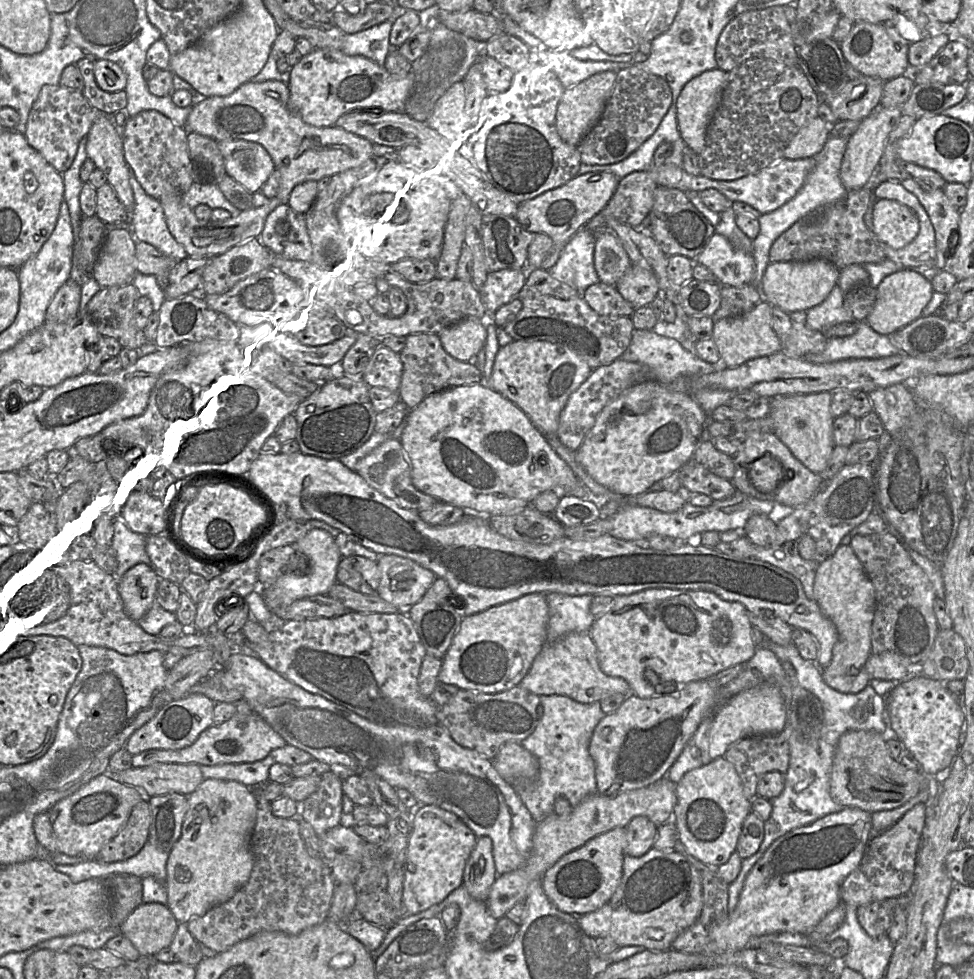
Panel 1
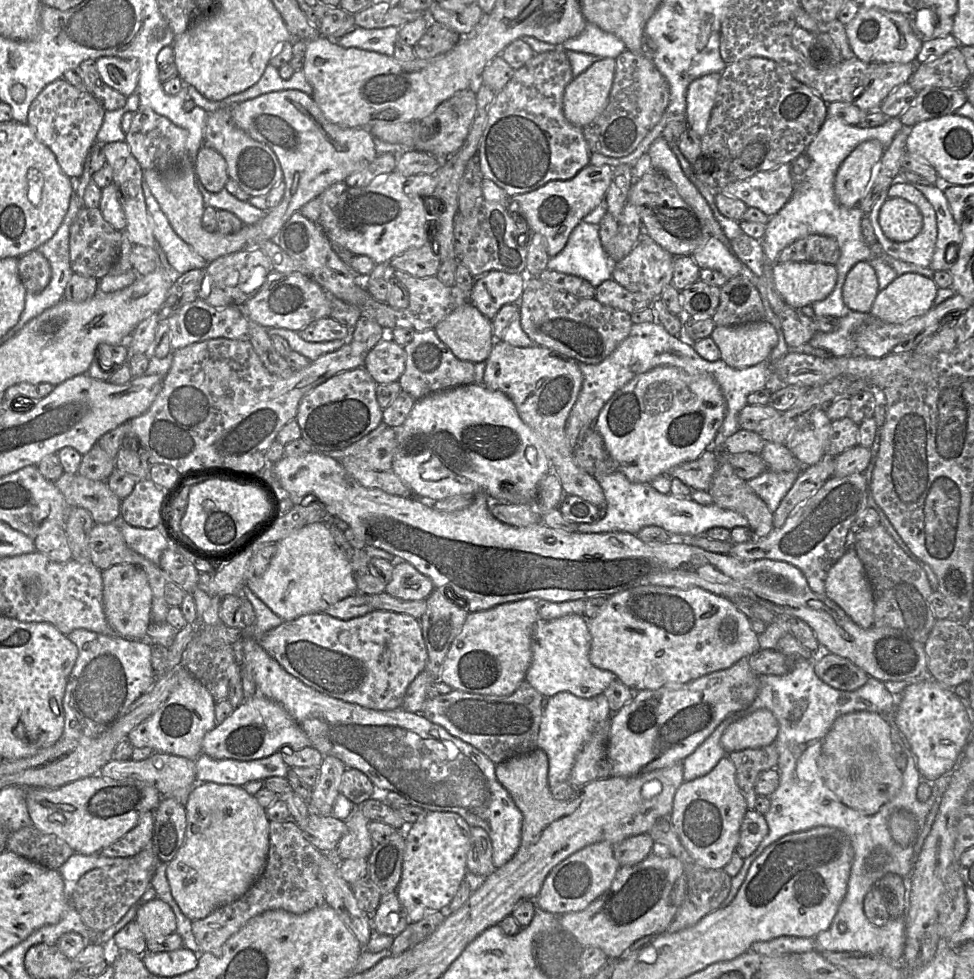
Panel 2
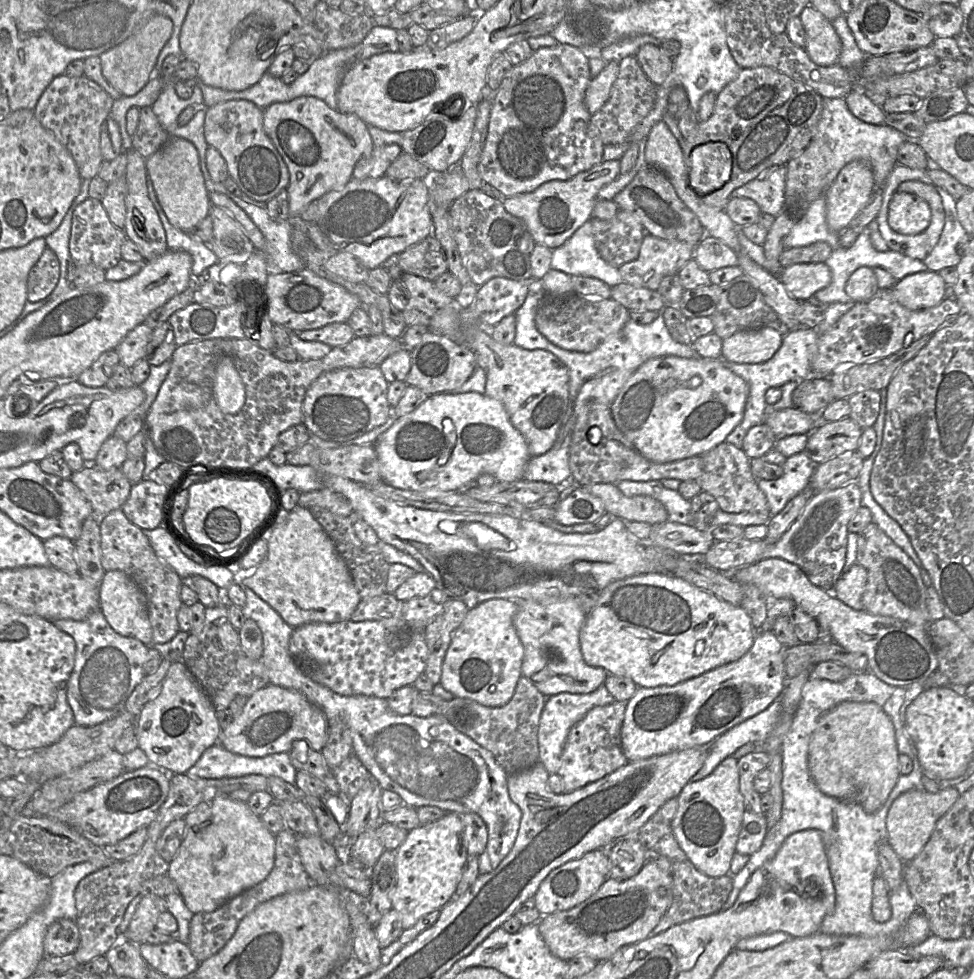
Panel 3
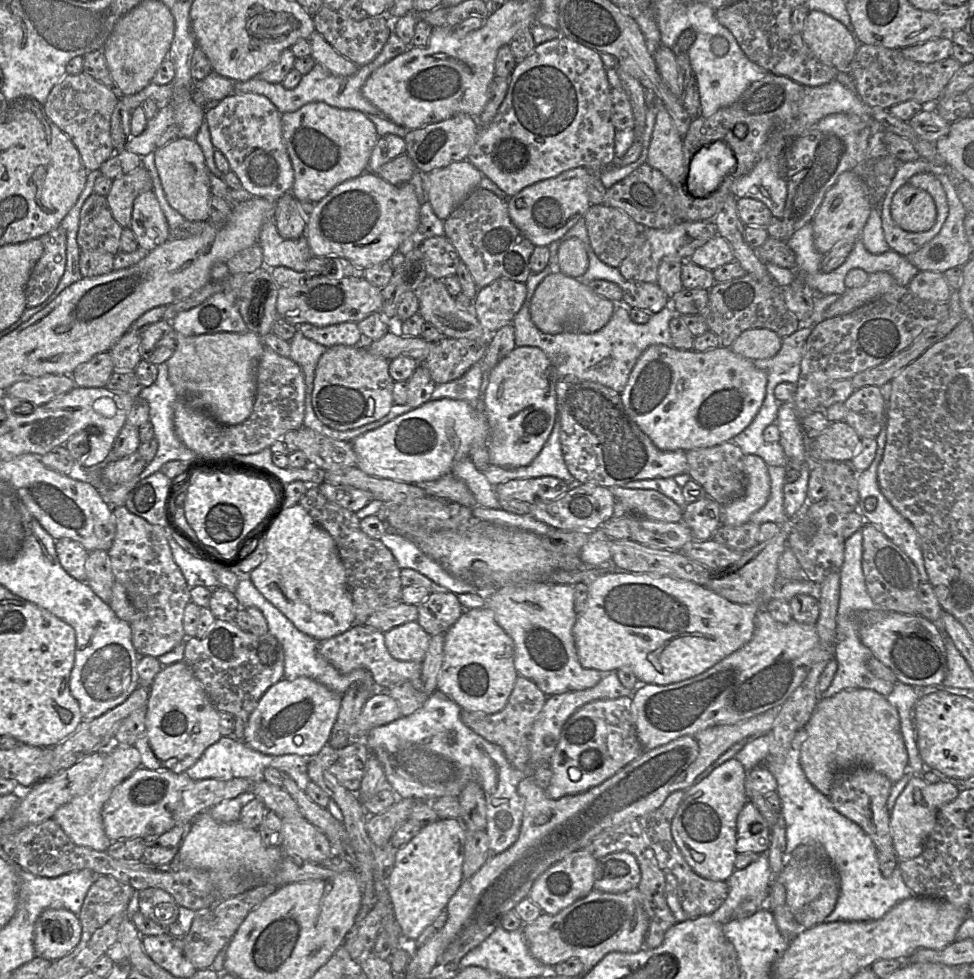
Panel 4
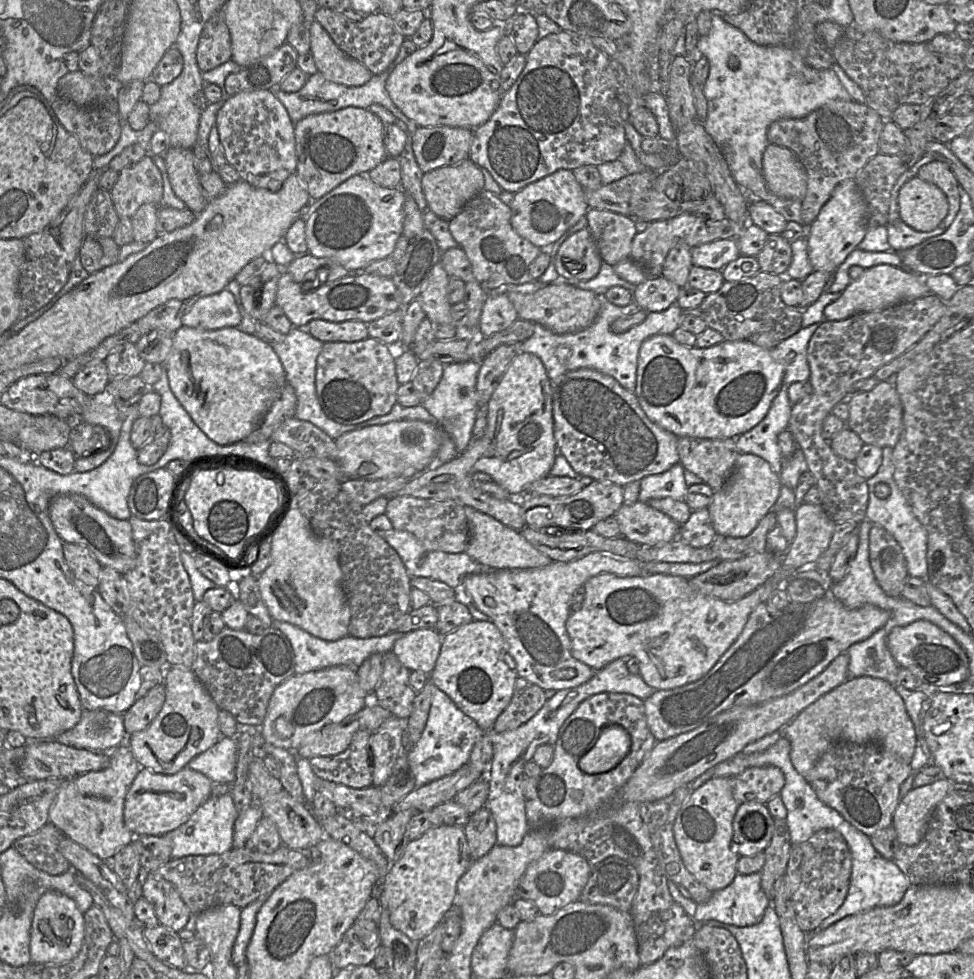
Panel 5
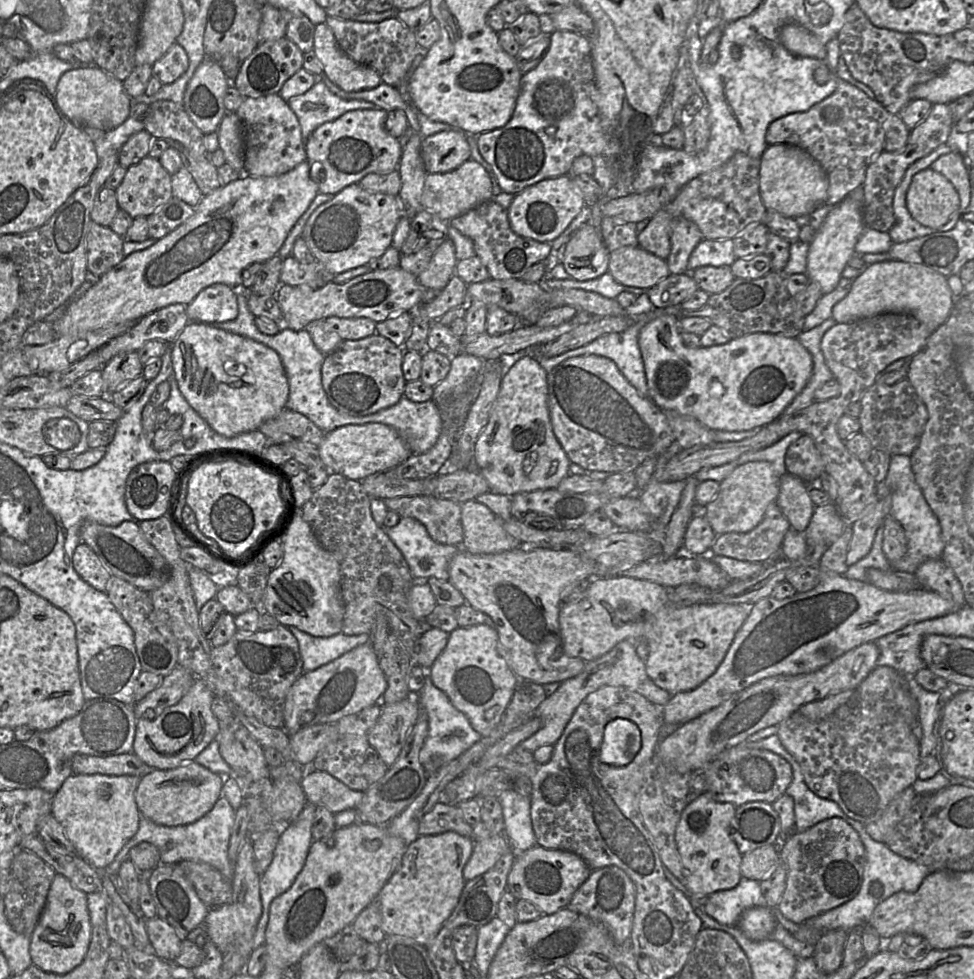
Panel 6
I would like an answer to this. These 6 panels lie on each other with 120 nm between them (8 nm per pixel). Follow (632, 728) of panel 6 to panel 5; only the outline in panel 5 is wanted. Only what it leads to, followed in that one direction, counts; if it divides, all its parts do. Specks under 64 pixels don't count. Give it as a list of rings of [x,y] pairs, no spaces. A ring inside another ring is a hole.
[[[619,725],[605,727],[595,745],[578,762],[586,774],[599,774],[616,767],[628,754],[631,747],[629,733]]]

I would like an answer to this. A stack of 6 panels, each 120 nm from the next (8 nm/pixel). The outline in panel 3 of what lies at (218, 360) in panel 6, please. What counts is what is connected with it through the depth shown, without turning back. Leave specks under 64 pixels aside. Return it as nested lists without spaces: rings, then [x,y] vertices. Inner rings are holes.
[[[221,358],[218,362],[213,393],[224,413],[235,414],[245,404],[245,386],[231,358]]]

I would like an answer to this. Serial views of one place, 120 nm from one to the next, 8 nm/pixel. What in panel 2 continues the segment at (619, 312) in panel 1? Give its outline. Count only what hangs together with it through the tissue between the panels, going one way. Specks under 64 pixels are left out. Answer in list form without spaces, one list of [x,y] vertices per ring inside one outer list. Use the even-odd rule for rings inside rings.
[[[612,278],[596,287],[595,298],[602,304],[629,314],[650,307],[655,299],[645,294],[628,291]]]

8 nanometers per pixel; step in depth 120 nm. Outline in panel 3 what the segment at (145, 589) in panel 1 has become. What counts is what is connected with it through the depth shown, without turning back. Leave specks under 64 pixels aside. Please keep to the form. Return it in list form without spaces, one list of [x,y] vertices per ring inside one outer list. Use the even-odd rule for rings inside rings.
[[[120,570],[106,571],[99,584],[99,600],[105,619],[116,633],[151,646],[152,627],[147,599],[141,588],[129,576]]]

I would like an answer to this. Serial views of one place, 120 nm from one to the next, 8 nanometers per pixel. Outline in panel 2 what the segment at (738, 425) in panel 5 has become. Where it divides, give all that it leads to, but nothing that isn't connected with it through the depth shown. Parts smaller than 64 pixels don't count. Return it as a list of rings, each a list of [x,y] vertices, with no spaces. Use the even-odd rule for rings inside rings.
[[[658,366],[635,376],[606,402],[593,423],[617,463],[617,471],[636,483],[650,483],[674,466],[697,459],[713,445],[727,412],[726,400],[709,373],[690,374],[674,366]]]

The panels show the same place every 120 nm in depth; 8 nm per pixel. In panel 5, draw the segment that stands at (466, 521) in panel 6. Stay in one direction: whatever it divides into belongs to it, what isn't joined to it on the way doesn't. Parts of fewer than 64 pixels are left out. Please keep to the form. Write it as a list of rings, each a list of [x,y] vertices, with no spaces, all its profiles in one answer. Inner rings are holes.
[[[465,506],[469,542],[465,552],[474,560],[495,569],[532,569],[546,566],[552,559],[535,549],[521,534],[492,516]]]

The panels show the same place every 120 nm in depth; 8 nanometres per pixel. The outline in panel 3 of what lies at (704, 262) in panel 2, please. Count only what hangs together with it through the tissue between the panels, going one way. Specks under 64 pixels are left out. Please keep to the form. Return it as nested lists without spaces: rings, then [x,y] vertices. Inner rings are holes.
[[[709,235],[696,245],[693,259],[706,272],[739,265],[737,254],[724,242]]]

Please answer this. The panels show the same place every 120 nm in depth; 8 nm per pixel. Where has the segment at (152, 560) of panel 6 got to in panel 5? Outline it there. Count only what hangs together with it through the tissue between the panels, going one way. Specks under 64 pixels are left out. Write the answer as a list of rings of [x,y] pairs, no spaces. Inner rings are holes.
[[[78,494],[53,497],[48,507],[53,527],[64,543],[86,546],[102,567],[110,567],[124,575],[136,565],[136,549],[132,526],[128,520],[113,518]]]

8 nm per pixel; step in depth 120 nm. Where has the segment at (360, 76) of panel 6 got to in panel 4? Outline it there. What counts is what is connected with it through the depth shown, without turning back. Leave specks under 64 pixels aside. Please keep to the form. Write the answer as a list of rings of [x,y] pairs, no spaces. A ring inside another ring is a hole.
[[[316,30],[310,35],[311,56],[316,63],[337,76],[352,76],[359,67],[339,54]]]

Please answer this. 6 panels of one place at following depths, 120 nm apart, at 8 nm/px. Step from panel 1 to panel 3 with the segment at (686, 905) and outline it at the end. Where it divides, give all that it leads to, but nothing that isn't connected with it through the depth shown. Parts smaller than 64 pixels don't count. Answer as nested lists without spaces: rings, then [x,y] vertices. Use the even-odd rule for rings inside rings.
[[[652,857],[634,877],[627,880],[609,878],[586,901],[569,910],[542,916],[537,925],[554,956],[564,961],[577,956],[588,956],[602,962],[621,948],[650,937],[672,901],[672,873],[661,869],[655,862],[655,857]]]

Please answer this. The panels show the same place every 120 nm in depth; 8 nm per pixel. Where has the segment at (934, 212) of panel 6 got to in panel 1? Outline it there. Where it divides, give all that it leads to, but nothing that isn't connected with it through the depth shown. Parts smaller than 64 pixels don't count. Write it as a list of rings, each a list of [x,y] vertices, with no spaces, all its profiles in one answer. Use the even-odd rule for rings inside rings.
[[[889,199],[874,202],[873,225],[879,238],[893,249],[911,243],[919,232],[916,214],[908,206]]]

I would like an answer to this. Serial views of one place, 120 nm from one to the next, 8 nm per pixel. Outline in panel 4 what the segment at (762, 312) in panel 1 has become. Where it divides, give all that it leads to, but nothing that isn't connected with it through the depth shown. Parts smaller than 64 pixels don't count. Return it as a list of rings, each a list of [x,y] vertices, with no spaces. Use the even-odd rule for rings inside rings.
[[[766,328],[748,329],[732,343],[730,349],[745,358],[768,359],[775,356],[782,346],[782,338]]]

